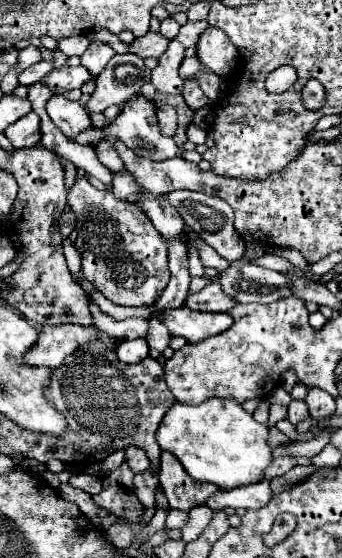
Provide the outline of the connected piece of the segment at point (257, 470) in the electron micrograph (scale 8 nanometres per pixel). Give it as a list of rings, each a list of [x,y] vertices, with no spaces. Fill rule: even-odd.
[[[208,398],[198,406],[176,402],[164,416],[156,440],[162,450],[172,452],[184,470],[200,482],[212,482],[218,488],[238,488],[246,482],[260,482],[272,462],[268,446],[268,426],[252,420],[232,398]],[[234,480],[234,482],[232,482]]]

